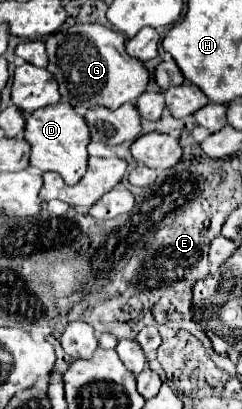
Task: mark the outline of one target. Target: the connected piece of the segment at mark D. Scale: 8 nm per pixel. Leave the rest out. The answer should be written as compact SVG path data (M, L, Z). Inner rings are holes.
M58 102L56 106L44 106L32 112L24 126L24 138L32 146L30 166L42 172L58 172L68 184L76 184L84 176L88 160L86 144L90 142L90 132L84 118L78 116L68 102Z

